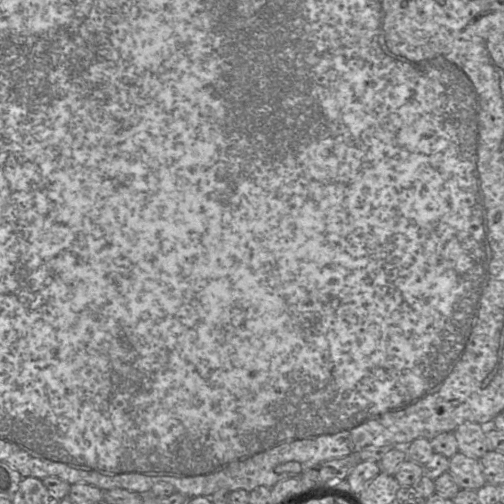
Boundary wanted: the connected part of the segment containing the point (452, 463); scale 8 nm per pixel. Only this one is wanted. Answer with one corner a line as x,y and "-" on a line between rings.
460,452
449,459
448,472
460,489
477,491
487,484
479,460

